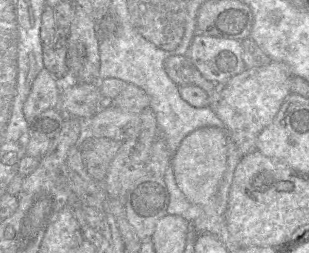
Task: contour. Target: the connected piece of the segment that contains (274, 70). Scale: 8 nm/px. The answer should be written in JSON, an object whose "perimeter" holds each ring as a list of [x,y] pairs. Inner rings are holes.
{"perimeter":[[[272,60],[267,65],[245,69],[225,82],[215,83],[209,94],[209,107],[224,123],[230,140],[242,156],[256,150],[259,134],[271,124],[282,103],[292,93],[291,78],[292,75],[285,64]]]}

